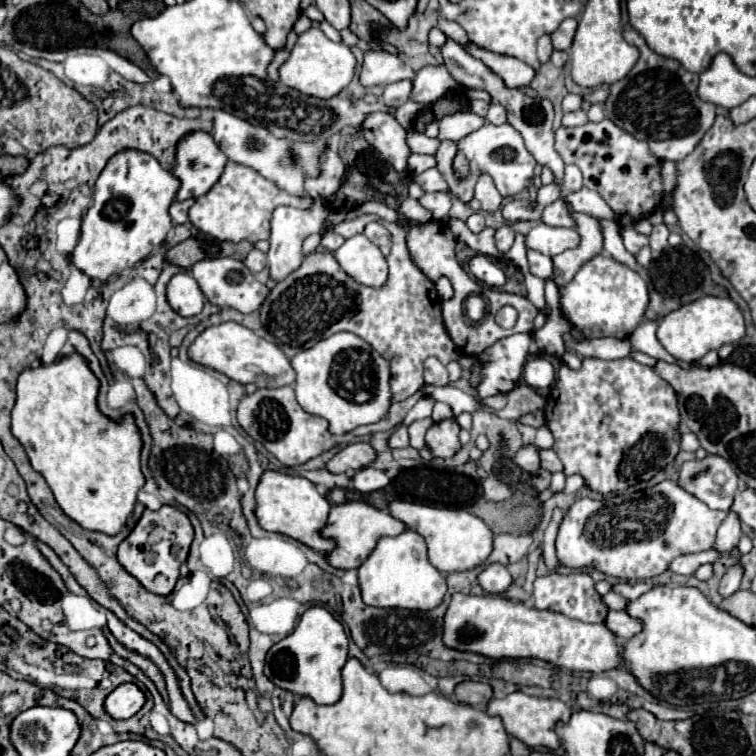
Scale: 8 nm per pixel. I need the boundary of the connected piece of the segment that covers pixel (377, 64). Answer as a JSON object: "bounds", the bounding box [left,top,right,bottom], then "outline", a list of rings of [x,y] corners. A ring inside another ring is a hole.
{"bounds":[359,42,415,86],"outline":[[[359,42],[359,48],[363,50],[363,68],[359,74],[359,82],[363,86],[385,86],[415,76],[415,72],[395,54],[387,50],[373,50],[365,42]]]}

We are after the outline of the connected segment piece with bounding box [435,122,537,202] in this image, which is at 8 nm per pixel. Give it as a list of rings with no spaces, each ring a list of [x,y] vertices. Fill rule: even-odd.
[[[485,122],[479,130],[467,134],[465,138],[461,138],[459,142],[451,142],[451,140],[443,140],[441,146],[437,148],[435,152],[435,160],[437,160],[437,168],[439,172],[443,174],[447,186],[451,188],[451,192],[467,202],[473,198],[473,188],[475,188],[475,182],[479,180],[481,174],[489,174],[493,180],[495,180],[495,186],[497,190],[501,192],[501,196],[513,196],[513,194],[519,194],[521,190],[525,190],[533,178],[533,168],[535,168],[535,160],[533,156],[527,152],[525,144],[523,144],[523,138],[521,134],[511,126],[511,124],[501,124],[501,126],[495,126],[495,124],[489,124]],[[457,148],[463,150],[463,154],[467,156],[469,160],[469,166],[471,166],[471,174],[467,180],[457,180],[453,176],[453,170],[449,168],[449,154],[455,154]]]

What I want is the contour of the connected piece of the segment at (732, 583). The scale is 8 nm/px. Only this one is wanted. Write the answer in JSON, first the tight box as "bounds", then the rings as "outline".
{"bounds":[719,564,743,598],"outline":[[[739,564],[727,570],[727,574],[721,578],[721,586],[719,586],[719,594],[721,594],[723,598],[727,598],[727,596],[731,596],[731,594],[735,594],[735,592],[739,590],[741,574],[743,574],[743,570],[741,570]]]}

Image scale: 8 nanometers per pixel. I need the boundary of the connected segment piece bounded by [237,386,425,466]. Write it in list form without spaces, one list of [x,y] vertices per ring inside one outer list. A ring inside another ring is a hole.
[[[283,386],[283,388],[257,388],[253,394],[247,394],[241,398],[239,406],[237,406],[237,422],[239,426],[255,440],[261,442],[281,464],[285,466],[297,466],[307,462],[313,456],[319,456],[321,452],[333,448],[335,444],[349,444],[359,436],[369,436],[373,432],[387,432],[393,430],[395,426],[403,424],[405,414],[415,406],[415,402],[419,398],[423,398],[425,394],[419,390],[415,392],[411,398],[403,400],[403,402],[395,402],[391,404],[389,412],[385,418],[381,418],[375,424],[367,424],[367,426],[359,426],[349,434],[343,436],[333,436],[327,430],[327,422],[321,416],[303,412],[303,408],[297,404],[295,400],[295,390],[293,386]]]

